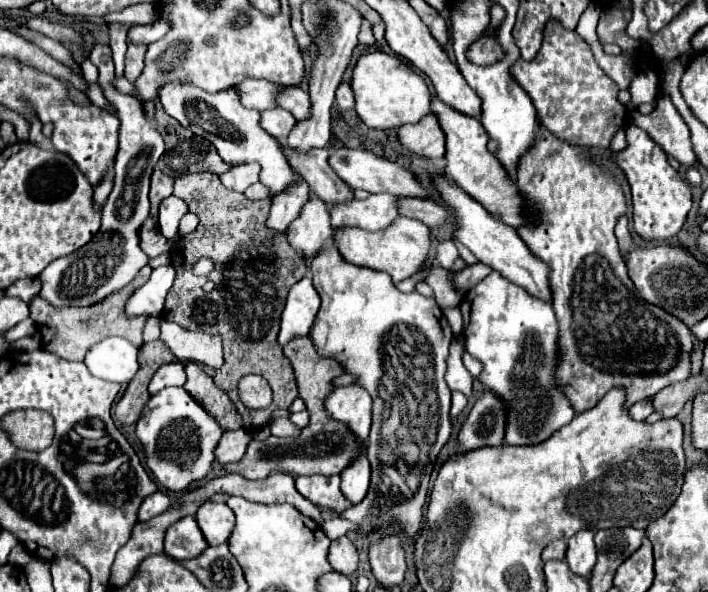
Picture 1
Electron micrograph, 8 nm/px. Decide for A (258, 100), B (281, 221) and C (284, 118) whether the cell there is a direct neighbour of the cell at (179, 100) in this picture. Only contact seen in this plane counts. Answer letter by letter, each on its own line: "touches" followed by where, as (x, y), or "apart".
A: touches (242, 104)
B: touches (286, 189)
C: touches (266, 130)

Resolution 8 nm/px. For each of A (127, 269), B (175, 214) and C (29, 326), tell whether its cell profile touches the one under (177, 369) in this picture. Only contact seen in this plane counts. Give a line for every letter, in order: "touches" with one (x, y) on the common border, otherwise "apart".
A: apart
B: apart
C: apart

